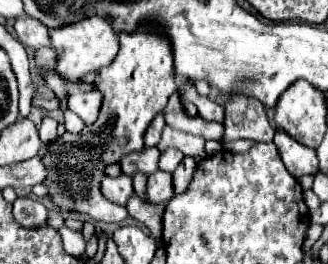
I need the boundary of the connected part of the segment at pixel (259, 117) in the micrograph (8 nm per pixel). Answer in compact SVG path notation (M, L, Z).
M228 97L226 99L226 119L222 141L252 139L252 141L272 141L276 129L272 131L266 109L248 97Z

